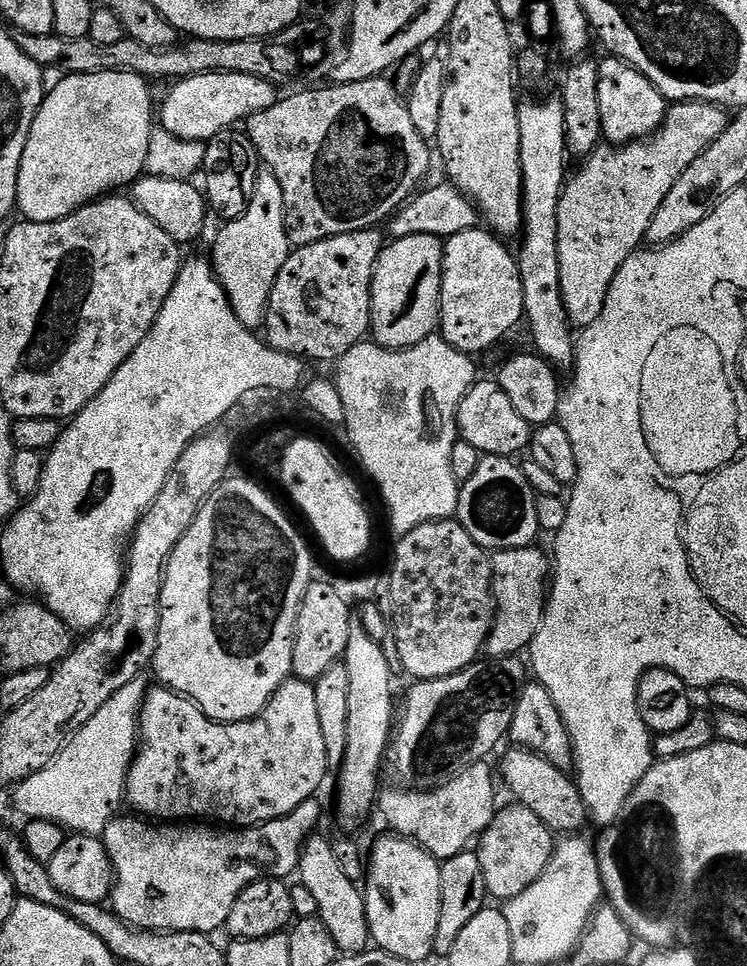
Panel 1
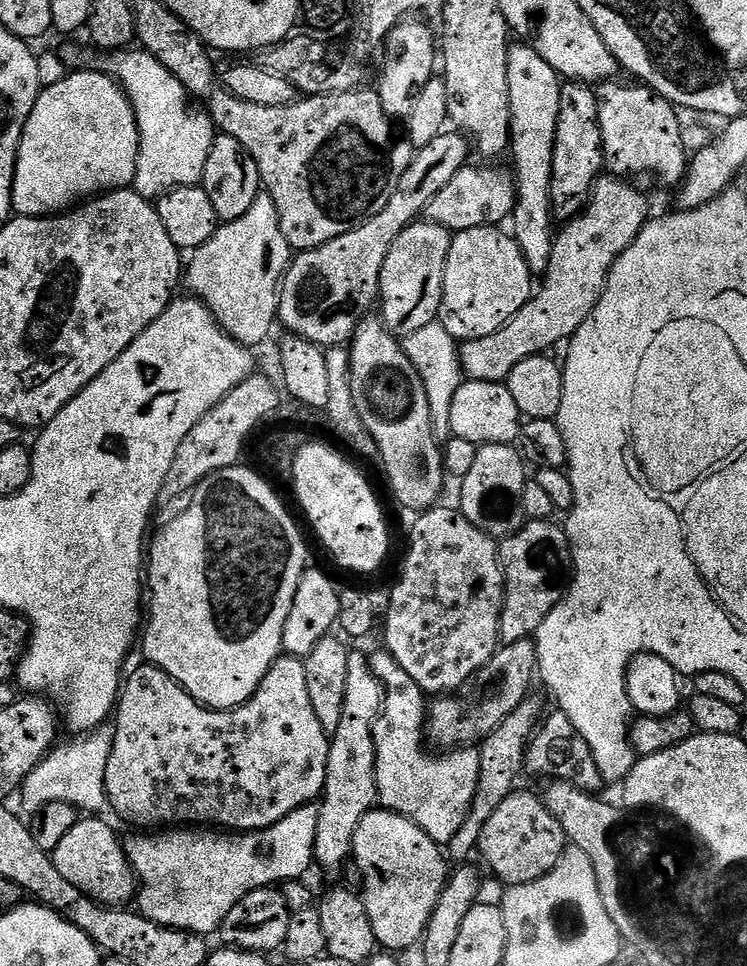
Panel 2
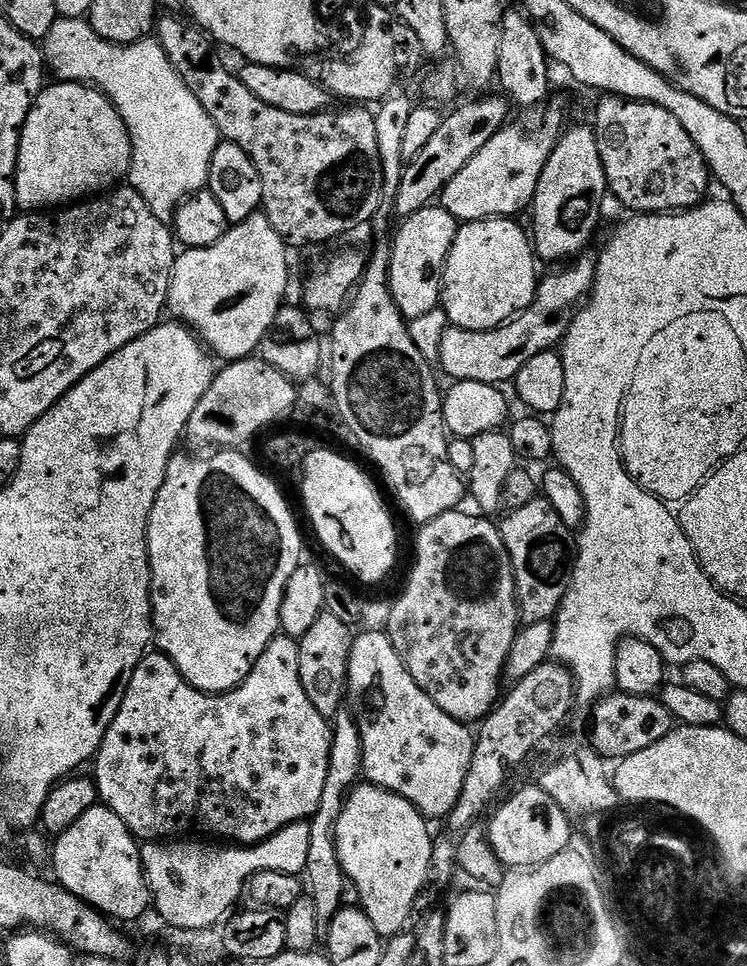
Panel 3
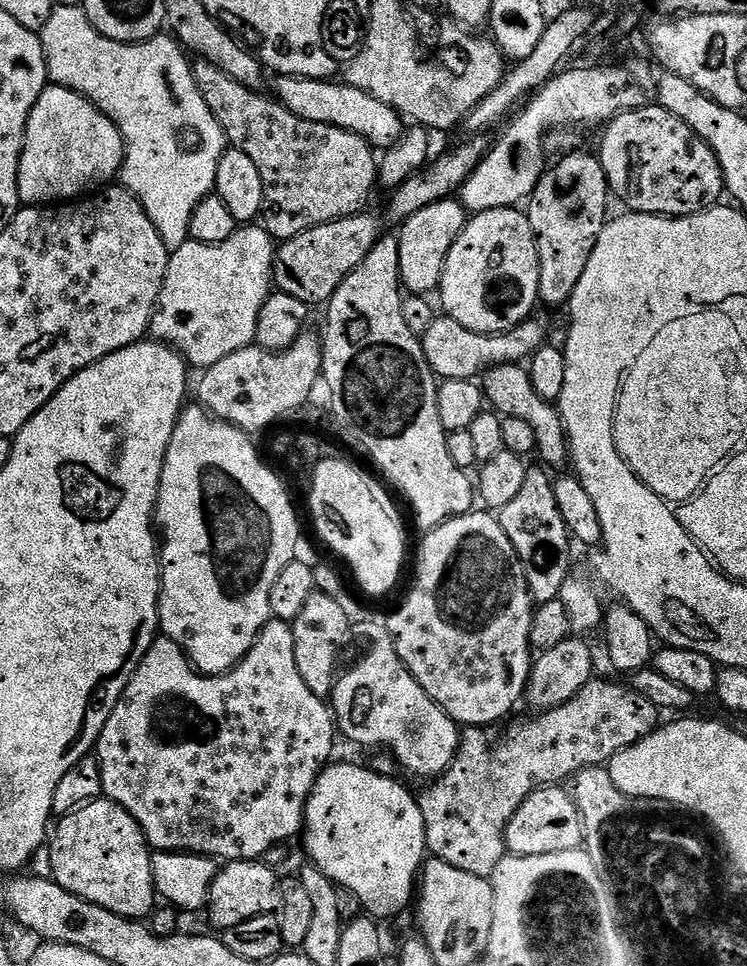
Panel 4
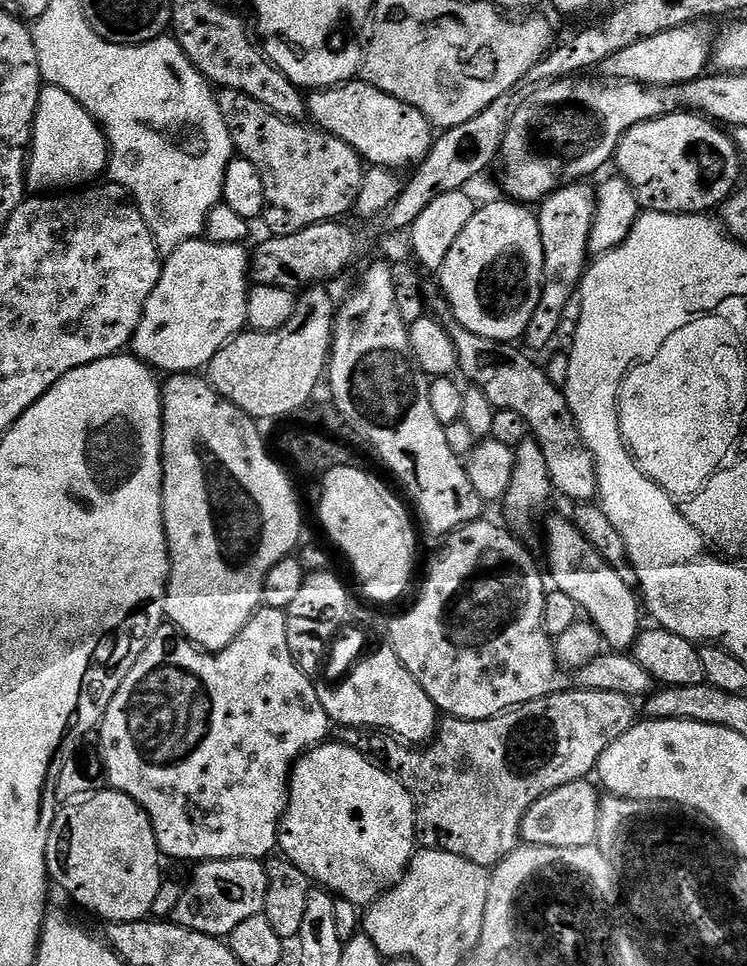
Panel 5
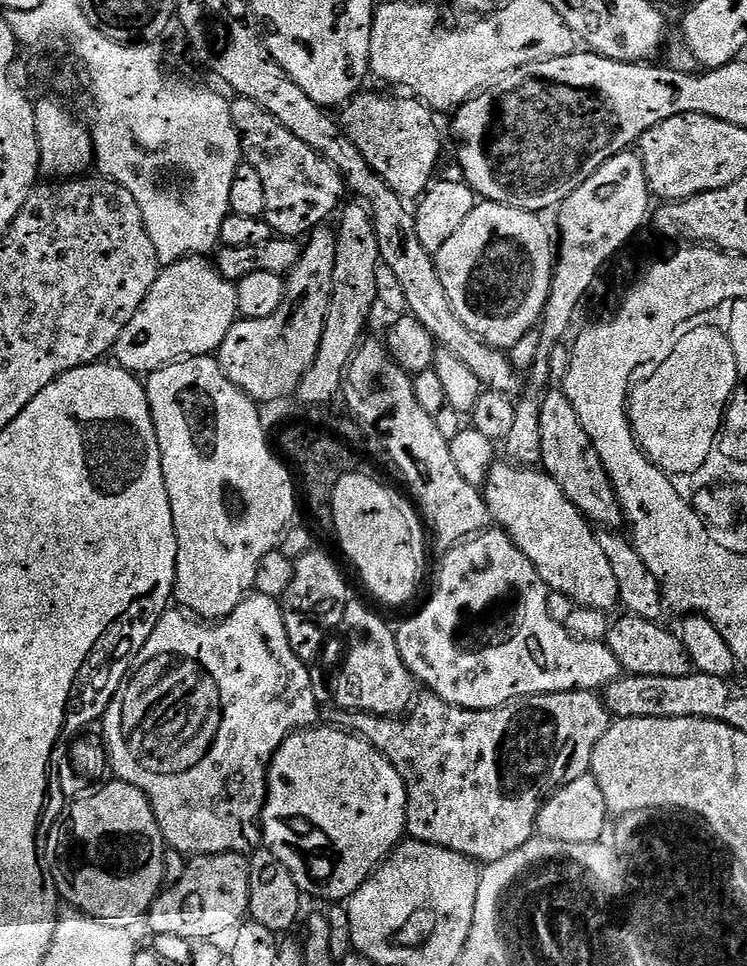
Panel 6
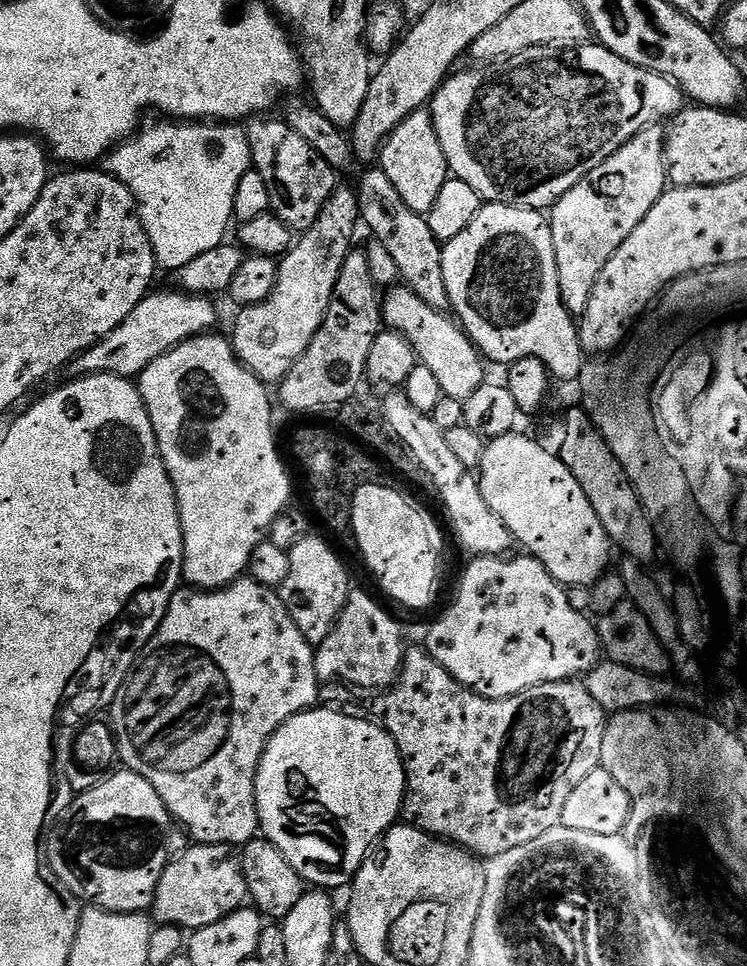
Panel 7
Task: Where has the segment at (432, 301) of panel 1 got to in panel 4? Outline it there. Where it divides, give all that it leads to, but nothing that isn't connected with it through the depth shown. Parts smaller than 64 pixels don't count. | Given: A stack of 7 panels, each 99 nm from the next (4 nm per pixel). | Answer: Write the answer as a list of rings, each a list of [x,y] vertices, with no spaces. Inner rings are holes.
[[[449,198],[426,206],[426,210],[418,210],[418,214],[399,225],[400,282],[409,293],[431,294],[439,289],[450,246],[454,246],[458,234],[462,234],[469,219],[469,213],[459,199]]]

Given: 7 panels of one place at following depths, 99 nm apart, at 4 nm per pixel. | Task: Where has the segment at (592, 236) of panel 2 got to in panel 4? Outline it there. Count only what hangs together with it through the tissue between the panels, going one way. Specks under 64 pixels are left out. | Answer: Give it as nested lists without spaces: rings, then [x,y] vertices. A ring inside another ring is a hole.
[[[440,314],[430,322],[429,328],[422,335],[426,362],[430,362],[432,373],[440,380],[476,380],[490,368],[503,364],[520,364],[532,358],[549,343],[548,324],[544,320],[529,318],[517,328],[508,332],[494,332],[484,336],[474,330],[466,330],[462,322],[454,322],[446,314]]]

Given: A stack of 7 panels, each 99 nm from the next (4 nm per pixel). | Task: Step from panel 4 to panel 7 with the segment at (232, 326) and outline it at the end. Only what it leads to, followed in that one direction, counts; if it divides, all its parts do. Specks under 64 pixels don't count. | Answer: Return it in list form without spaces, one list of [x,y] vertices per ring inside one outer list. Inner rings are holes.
[[[185,291],[156,292],[144,301],[115,328],[109,336],[101,336],[95,346],[81,352],[72,361],[71,371],[76,374],[108,372],[112,376],[139,377],[141,370],[154,358],[177,348],[183,340],[205,335],[216,324],[216,308],[207,295],[191,295]]]

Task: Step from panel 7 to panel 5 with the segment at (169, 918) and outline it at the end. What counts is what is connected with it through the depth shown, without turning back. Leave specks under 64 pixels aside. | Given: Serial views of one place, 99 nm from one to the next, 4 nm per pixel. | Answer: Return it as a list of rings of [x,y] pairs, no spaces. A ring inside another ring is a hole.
[[[205,860],[195,865],[196,873],[176,900],[171,919],[183,928],[207,936],[227,938],[246,918],[261,915],[268,893],[268,870],[258,860]]]

